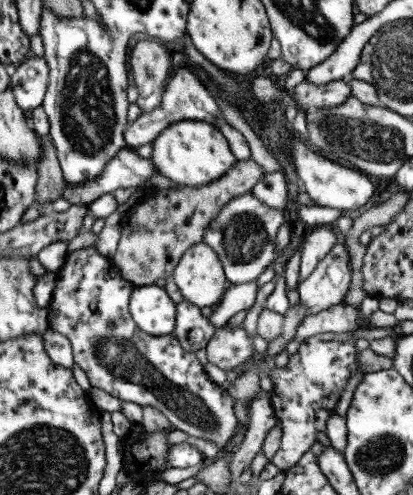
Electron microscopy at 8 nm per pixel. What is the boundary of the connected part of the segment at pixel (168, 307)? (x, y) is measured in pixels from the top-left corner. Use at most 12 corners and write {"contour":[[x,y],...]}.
{"contour":[[135,286],[129,311],[142,331],[170,335],[176,304],[164,287]]}

